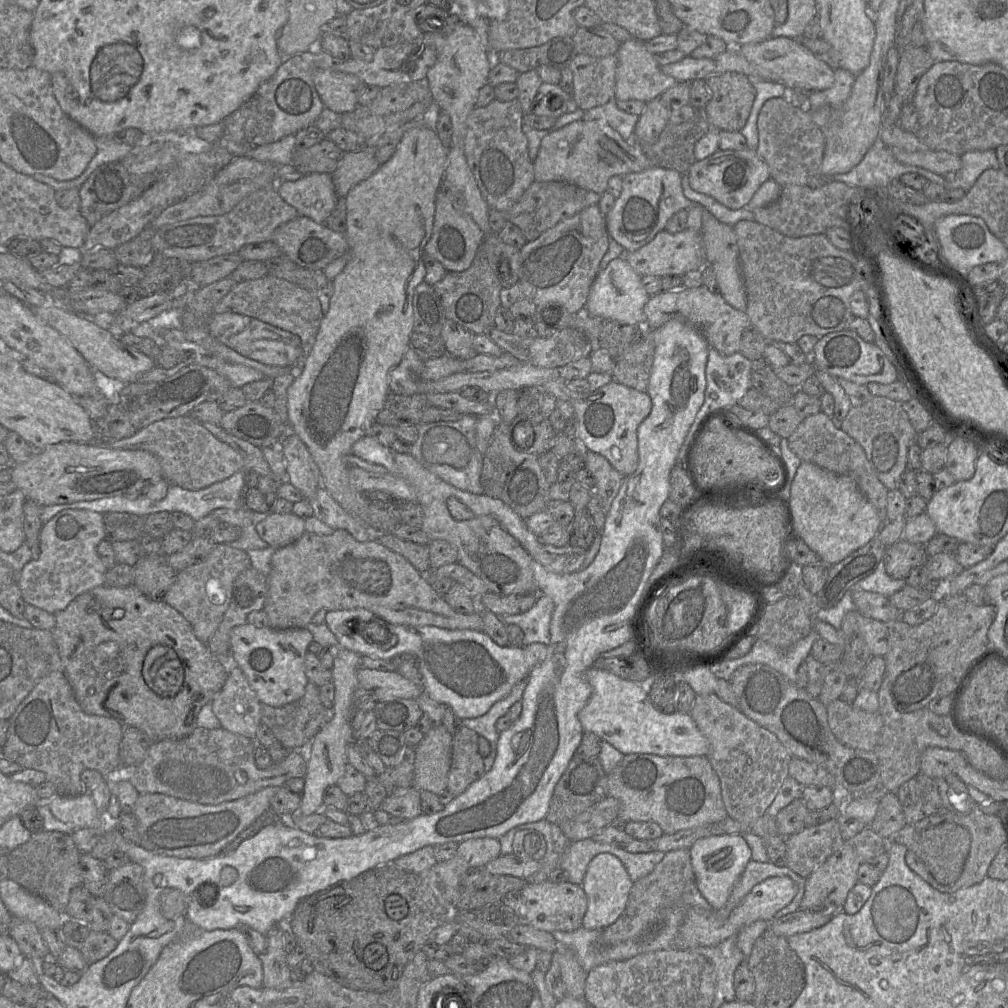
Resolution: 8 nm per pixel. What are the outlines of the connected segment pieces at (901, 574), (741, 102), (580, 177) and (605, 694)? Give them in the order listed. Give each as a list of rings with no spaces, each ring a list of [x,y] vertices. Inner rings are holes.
[[[900,539],[886,547],[883,560],[889,576],[906,579],[911,570],[925,564],[927,558],[925,544],[914,544]]]
[[[738,72],[708,76],[706,84],[711,99],[704,107],[705,118],[712,129],[739,132],[746,124],[756,97],[749,77]]]
[[[578,120],[546,135],[542,140],[538,154],[533,161],[536,181],[562,181],[602,194],[607,190],[608,180],[616,175],[642,172],[653,167],[652,162],[634,141],[625,141],[618,132],[604,121]]]
[[[589,668],[585,678],[592,688],[587,704],[578,714],[585,732],[607,741],[624,755],[654,754],[663,757],[706,756],[709,742],[689,713],[664,714],[649,699],[641,683],[622,679],[605,670]]]

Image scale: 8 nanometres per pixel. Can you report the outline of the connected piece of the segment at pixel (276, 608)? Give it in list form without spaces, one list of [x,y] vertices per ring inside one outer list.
[[[343,529],[330,535],[305,532],[298,540],[276,548],[267,576],[267,598],[264,611],[273,629],[306,628],[321,610],[336,611],[363,608],[381,617],[386,623],[410,626],[436,626],[449,630],[482,631],[483,620],[479,612],[462,614],[455,611],[433,590],[425,577],[403,556],[369,540],[357,541]]]

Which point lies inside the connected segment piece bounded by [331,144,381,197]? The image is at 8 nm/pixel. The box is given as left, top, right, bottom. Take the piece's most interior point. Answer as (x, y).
(353, 167)

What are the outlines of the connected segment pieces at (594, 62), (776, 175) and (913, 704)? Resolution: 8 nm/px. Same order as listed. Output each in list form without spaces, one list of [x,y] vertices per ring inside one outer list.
[[[577,54],[569,65],[573,74],[573,93],[583,111],[606,104],[615,98],[617,55],[593,57]]]
[[[786,97],[768,99],[762,106],[757,120],[758,145],[757,155],[767,164],[770,178],[780,186],[789,184],[807,185],[811,178],[819,174],[822,162],[825,138],[821,129],[814,123],[811,113],[806,108],[793,106]]]
[[[942,593],[933,596],[938,601],[936,613],[920,625],[911,626],[898,619],[887,623],[889,629],[889,651],[884,655],[886,670],[882,685],[888,682],[893,705],[901,712],[913,712],[924,707],[937,697],[950,695],[956,688],[969,664],[988,652],[988,631],[996,609],[990,604],[974,605],[963,593]]]

